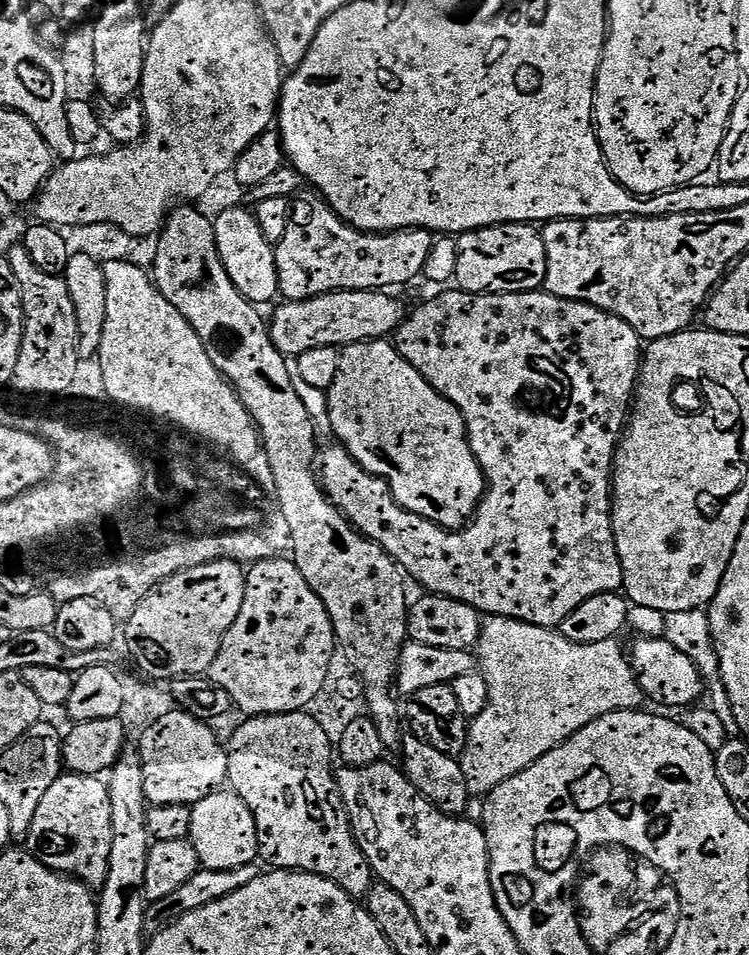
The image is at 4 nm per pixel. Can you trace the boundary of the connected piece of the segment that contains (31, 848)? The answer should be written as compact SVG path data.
M60 774L42 794L42 802L34 805L36 813L32 816L32 825L28 828L27 851L54 872L71 874L76 878L88 878L92 868L107 865L109 840L112 832L108 826L96 828L106 820L105 809L99 808L94 801L102 796L101 781L94 776Z

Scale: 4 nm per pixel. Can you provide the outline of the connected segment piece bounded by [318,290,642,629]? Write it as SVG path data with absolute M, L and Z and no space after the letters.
M444 290L441 296L436 296L433 300L428 300L412 317L405 319L400 327L394 333L394 343L396 349L402 354L402 358L406 358L406 362L410 362L410 366L414 366L414 370L421 372L436 391L441 392L448 401L454 406L458 406L458 410L462 414L464 424L468 427L468 441L472 447L472 452L476 456L476 461L480 464L480 469L484 472L486 487L484 490L484 497L480 500L480 505L476 508L476 514L472 517L470 523L459 529L449 530L447 528L440 528L437 524L432 524L426 518L416 516L413 512L408 512L399 506L393 506L394 501L391 495L386 494L385 489L382 487L380 477L374 476L363 468L359 462L348 453L348 449L343 446L335 446L336 448L328 448L319 453L318 456L318 479L323 487L323 492L331 500L336 507L340 509L345 519L352 524L352 526L364 537L368 537L378 546L382 547L396 560L397 564L403 568L404 572L413 580L416 579L418 583L424 587L429 593L437 596L449 596L452 600L457 600L463 604L468 604L476 609L481 614L488 616L508 616L512 620L525 620L528 624L537 624L543 628L555 629L561 622L567 618L574 610L578 610L578 606L582 606L584 600L594 598L603 592L619 593L622 588L622 581L624 579L624 571L620 565L620 559L616 553L616 543L614 542L614 530L612 529L612 465L616 462L616 449L620 443L621 435L626 427L626 421L630 416L630 409L634 403L634 393L640 375L640 365L642 363L642 341L640 336L632 327L624 320L619 320L617 316L612 315L611 312L604 312L600 308L596 308L593 304L582 304L578 300L559 300L556 296L551 296L549 292L537 290L535 292L515 292L514 294L473 294L471 292L462 292L459 290Z

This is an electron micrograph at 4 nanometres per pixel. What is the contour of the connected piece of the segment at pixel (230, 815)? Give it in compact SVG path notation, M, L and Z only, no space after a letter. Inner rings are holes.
M217 790L211 792L206 798L202 798L196 804L191 805L192 821L188 836L191 839L194 850L200 856L200 863L209 872L214 870L234 870L238 866L246 866L257 859L260 843L256 833L254 814L250 814L250 806L242 802L242 798L231 790Z

